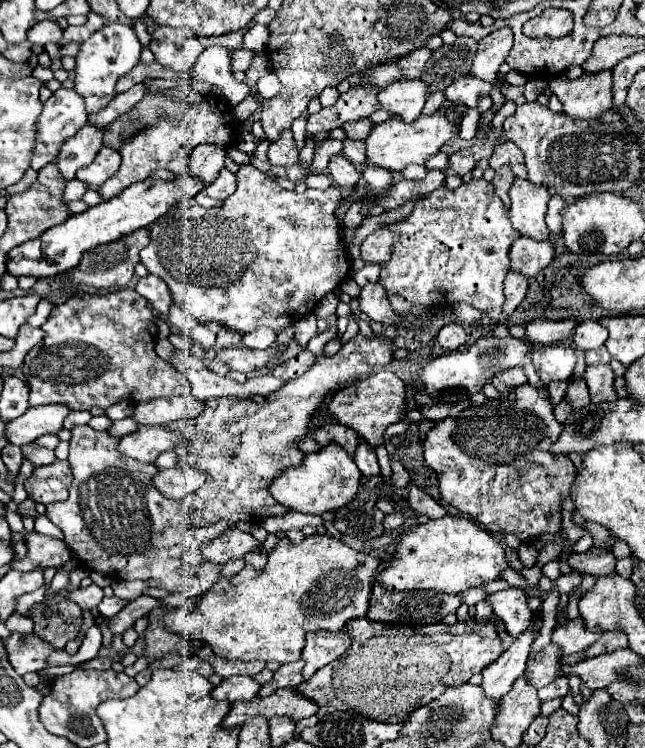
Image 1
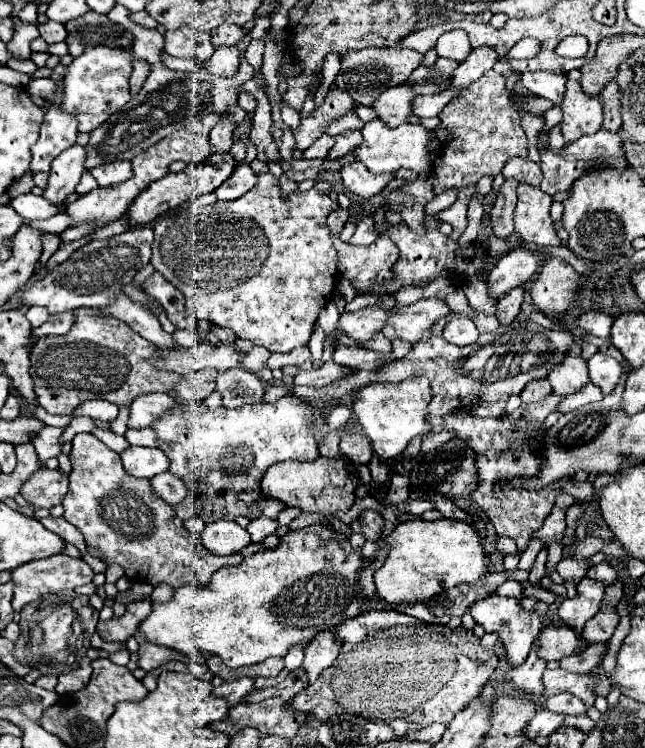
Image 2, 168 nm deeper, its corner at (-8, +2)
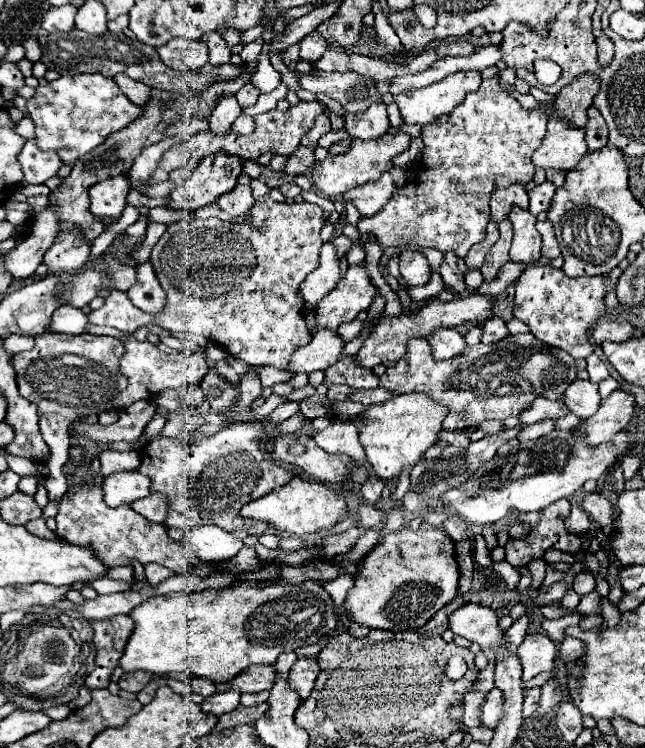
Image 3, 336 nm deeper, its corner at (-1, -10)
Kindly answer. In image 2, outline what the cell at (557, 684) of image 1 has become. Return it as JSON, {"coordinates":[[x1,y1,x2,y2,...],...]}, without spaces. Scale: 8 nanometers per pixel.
{"coordinates":[[555,694,547,698,545,708,551,712,559,712,563,716,583,716,587,712,585,704,577,696,571,696,571,694]]}

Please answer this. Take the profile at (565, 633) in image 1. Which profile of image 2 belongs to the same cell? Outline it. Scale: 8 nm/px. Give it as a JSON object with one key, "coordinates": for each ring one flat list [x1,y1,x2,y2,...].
{"coordinates":[[549,624,541,630,537,638,537,652,541,660,561,660,563,656,575,654,579,648,579,638,573,628]]}

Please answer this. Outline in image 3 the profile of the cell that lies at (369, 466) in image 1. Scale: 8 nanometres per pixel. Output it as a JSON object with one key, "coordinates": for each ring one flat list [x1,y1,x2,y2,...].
{"coordinates":[[370,476,370,478,362,484,362,496,364,496,364,500,370,502,370,504,374,504,374,502,380,498,382,488,384,488,384,482,382,482,380,478,376,478,376,476]]}

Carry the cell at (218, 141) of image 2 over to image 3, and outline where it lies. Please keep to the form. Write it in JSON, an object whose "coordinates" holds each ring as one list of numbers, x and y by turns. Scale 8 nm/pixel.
{"coordinates":[[224,96,224,100,218,102,218,106,214,108,214,112,210,114,208,122,210,122,210,132,214,132,216,136,226,136,232,132,232,122,240,116,242,108,238,106,236,98]]}

